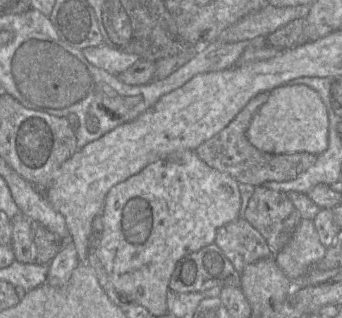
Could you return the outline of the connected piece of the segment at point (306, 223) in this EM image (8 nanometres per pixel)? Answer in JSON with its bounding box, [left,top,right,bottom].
[275,219,326,281]

